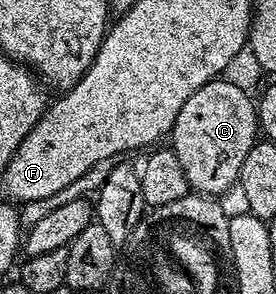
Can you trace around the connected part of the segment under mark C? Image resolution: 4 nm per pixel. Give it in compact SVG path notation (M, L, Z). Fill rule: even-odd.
M226 78L210 80L179 110L171 133L171 147L179 158L179 166L187 174L187 182L194 193L220 197L238 183L243 158L259 139L259 108L237 84ZM173 140L173 141L172 141Z

